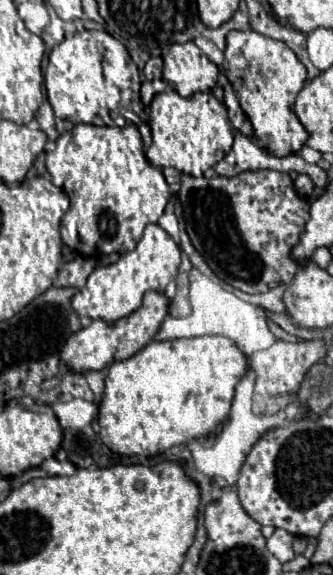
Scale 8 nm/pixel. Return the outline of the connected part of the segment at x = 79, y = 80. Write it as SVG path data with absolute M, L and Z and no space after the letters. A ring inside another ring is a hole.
M82 30L66 38L50 52L50 64L44 74L46 96L54 114L74 124L86 122L96 126L140 124L140 76L122 42L102 30ZM126 110L132 112L132 118Z

